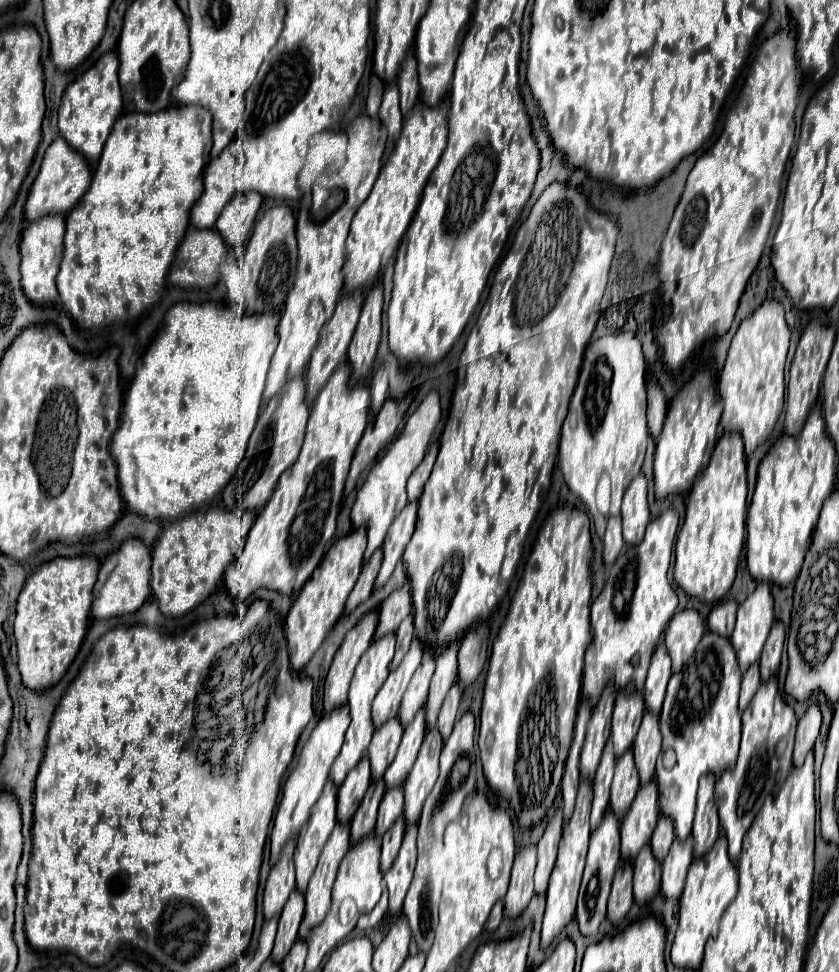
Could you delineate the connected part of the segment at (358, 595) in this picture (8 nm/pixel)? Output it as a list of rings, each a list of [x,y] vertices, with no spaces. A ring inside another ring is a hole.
[[[379,548],[379,550],[373,552],[373,556],[365,562],[359,580],[357,580],[355,588],[351,590],[351,594],[349,594],[345,612],[351,612],[357,604],[361,604],[363,600],[369,598],[369,594],[371,594],[371,590],[373,590],[373,584],[375,584],[375,578],[377,578],[377,572],[379,572],[379,568],[381,568],[381,560],[383,560],[383,550]]]

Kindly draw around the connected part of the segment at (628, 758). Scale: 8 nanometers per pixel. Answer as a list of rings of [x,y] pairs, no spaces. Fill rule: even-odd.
[[[631,748],[617,758],[615,764],[615,776],[611,784],[611,810],[617,814],[617,818],[623,818],[635,798],[635,792],[639,788],[639,774],[633,762]]]

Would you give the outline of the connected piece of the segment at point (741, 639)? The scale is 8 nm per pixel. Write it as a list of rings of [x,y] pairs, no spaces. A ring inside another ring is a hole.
[[[761,582],[753,594],[737,610],[737,624],[731,636],[731,644],[737,652],[741,670],[745,672],[749,664],[759,660],[761,648],[769,636],[773,614],[773,598],[767,582]]]

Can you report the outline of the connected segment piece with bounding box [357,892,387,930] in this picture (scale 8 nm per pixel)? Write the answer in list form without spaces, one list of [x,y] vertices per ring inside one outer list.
[[[383,892],[381,900],[377,902],[377,906],[375,906],[375,910],[373,910],[373,912],[369,912],[369,914],[363,914],[363,916],[361,916],[361,920],[359,920],[357,928],[361,928],[361,930],[365,930],[365,928],[375,928],[375,926],[383,920],[385,910],[387,910],[387,892]]]

